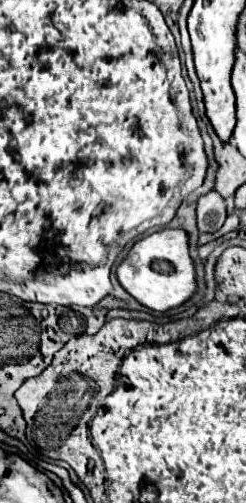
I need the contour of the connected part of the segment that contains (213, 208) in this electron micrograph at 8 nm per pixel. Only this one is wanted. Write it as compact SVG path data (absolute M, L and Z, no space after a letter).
M210 190L208 194L198 198L196 226L200 232L216 232L224 224L226 216L228 214L226 214L224 198L216 190Z

